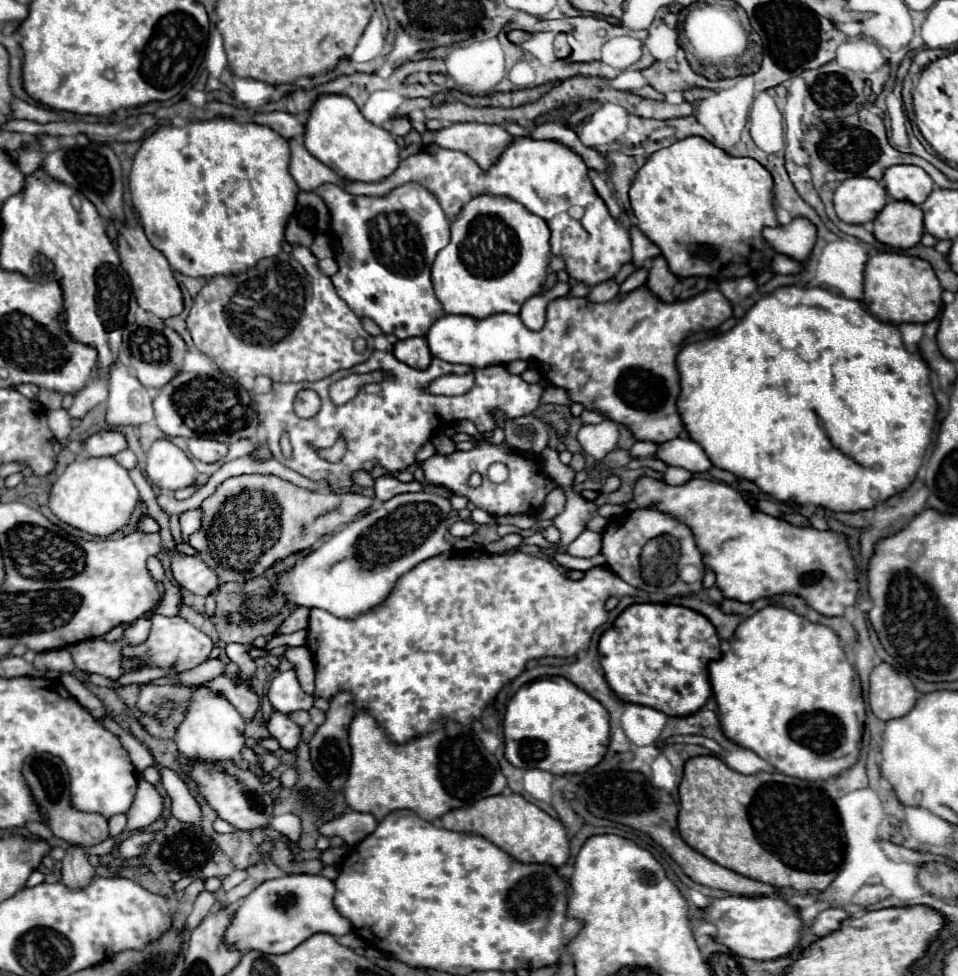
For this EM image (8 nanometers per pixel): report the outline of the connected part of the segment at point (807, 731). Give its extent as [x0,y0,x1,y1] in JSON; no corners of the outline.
[710,605,866,781]

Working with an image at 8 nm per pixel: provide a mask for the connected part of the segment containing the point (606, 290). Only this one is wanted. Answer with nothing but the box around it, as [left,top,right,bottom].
[588,281,618,303]

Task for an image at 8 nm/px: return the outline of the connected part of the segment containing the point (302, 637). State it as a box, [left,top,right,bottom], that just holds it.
[263,629,307,652]

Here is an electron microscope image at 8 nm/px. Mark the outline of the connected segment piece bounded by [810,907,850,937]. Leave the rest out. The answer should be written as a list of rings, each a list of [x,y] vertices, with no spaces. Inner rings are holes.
[[[838,907],[826,909],[826,911],[822,911],[822,913],[814,919],[814,923],[810,925],[810,931],[812,931],[812,935],[816,935],[816,937],[824,937],[824,935],[836,931],[836,929],[840,927],[840,921],[846,919],[846,917],[850,917],[850,915],[848,915],[846,911],[842,911],[842,909],[838,909]]]

